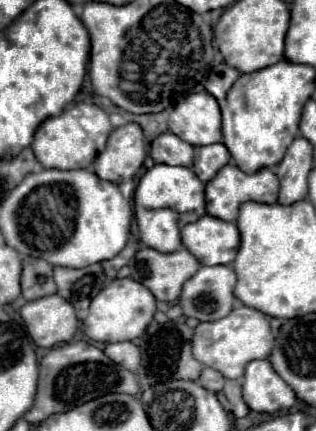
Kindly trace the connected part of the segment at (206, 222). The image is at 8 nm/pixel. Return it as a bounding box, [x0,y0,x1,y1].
[182,214,240,266]

